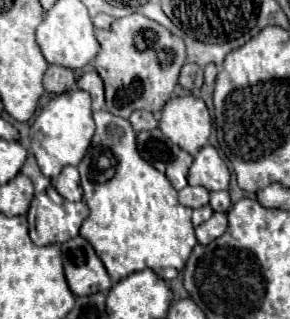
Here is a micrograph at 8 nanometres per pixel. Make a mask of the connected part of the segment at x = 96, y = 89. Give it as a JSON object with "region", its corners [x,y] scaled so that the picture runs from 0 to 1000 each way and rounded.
{"region":[[[331,219],[290,226],[269,245],[269,276],[297,282],[317,301],[317,345],[352,345],[359,339],[359,270],[352,270],[352,245]]]}

